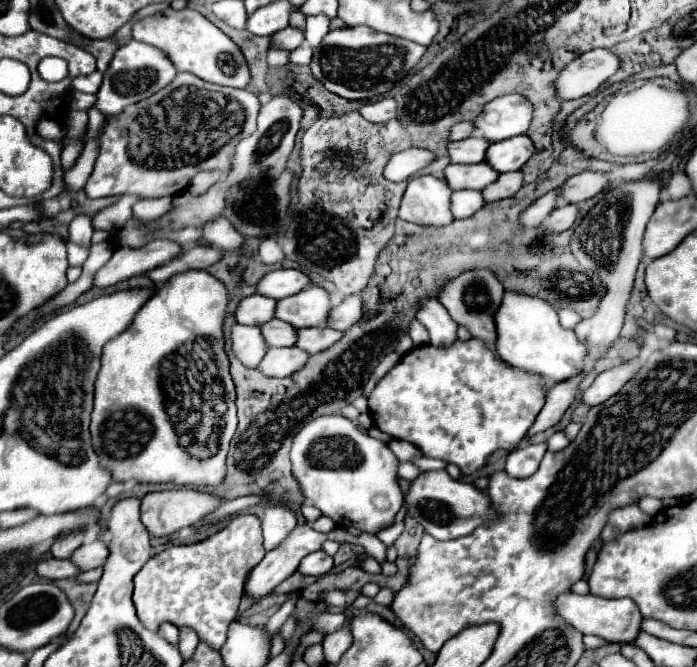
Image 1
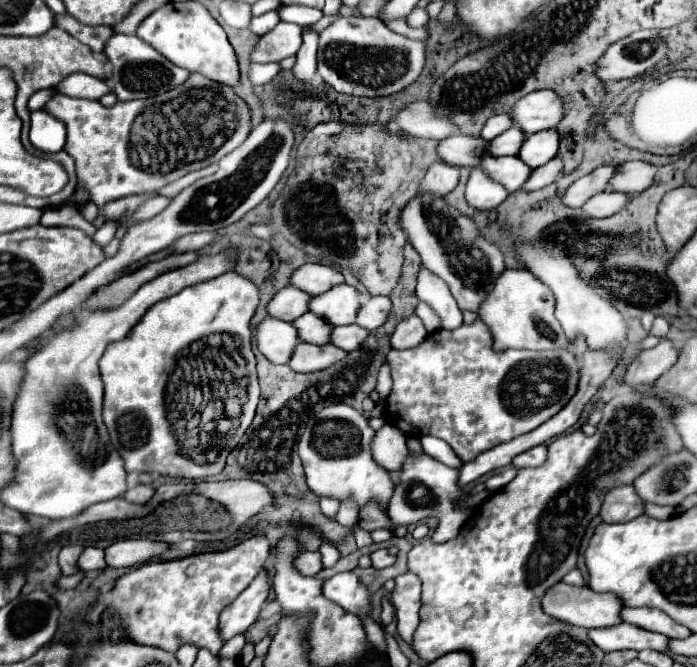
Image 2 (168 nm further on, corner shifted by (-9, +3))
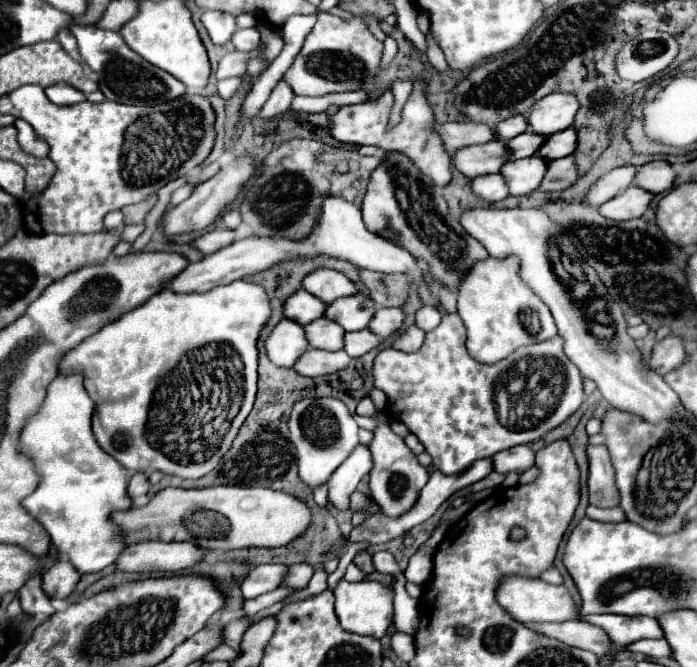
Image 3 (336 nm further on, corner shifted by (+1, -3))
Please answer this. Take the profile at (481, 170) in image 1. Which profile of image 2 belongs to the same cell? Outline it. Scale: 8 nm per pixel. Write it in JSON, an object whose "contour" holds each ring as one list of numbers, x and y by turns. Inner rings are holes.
{"contour":[[502,156,502,158,484,158,482,170,490,174,496,182,500,182,508,192,516,192,530,178,532,168,526,166,518,156]]}

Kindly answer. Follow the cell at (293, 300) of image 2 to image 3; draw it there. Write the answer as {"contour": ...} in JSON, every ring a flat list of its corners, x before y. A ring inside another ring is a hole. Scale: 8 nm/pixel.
{"contour":[[296,290,292,296,284,300,284,318,296,320,298,324,308,324,320,316,324,316,326,304,316,300,316,296,310,296,306,290]]}

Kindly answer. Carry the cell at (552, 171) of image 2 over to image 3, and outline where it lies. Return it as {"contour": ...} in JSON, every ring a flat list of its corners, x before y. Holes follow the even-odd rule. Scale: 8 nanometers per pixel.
{"contour":[[572,156,554,160,554,162,550,162,548,166,550,166,550,168,546,170,546,176,544,176,544,180,542,180,540,188,538,188,538,190,542,190,542,192,564,190,564,188,568,188,570,184,574,184,576,178,578,178,578,172,576,172,574,158,572,158]]}

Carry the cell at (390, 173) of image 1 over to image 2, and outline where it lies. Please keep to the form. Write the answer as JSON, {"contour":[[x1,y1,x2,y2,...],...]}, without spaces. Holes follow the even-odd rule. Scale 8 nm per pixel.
{"contour":[[450,136,438,144,438,158,458,166,458,168,480,168,482,158,490,156,488,152,490,142,484,138,470,138,470,136]]}

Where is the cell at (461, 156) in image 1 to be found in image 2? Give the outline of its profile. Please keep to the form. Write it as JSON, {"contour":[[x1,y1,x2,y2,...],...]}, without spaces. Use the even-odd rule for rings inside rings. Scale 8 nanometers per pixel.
{"contour":[[514,126,492,140,490,152,492,156,518,156,518,150,522,148,524,140,526,140,526,134]]}

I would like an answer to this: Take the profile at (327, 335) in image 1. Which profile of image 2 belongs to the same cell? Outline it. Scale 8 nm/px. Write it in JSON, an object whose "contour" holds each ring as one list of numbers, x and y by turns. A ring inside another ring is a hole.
{"contour":[[350,324,350,326,338,326,332,330,332,344,340,346,342,350,350,352,356,350,366,338,368,338,368,330,358,326,358,324]]}

